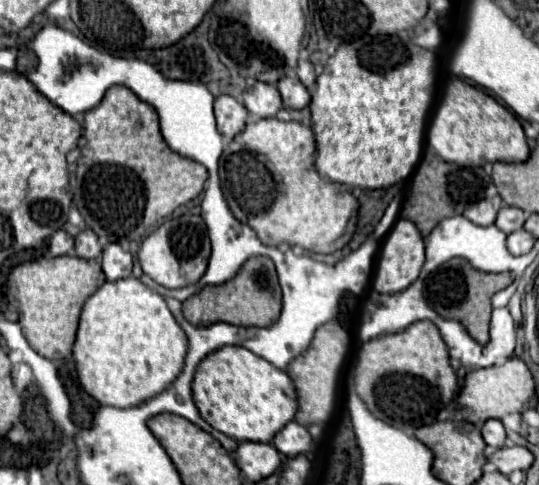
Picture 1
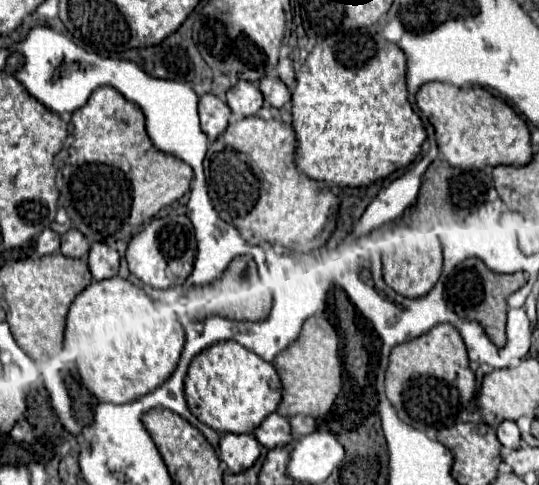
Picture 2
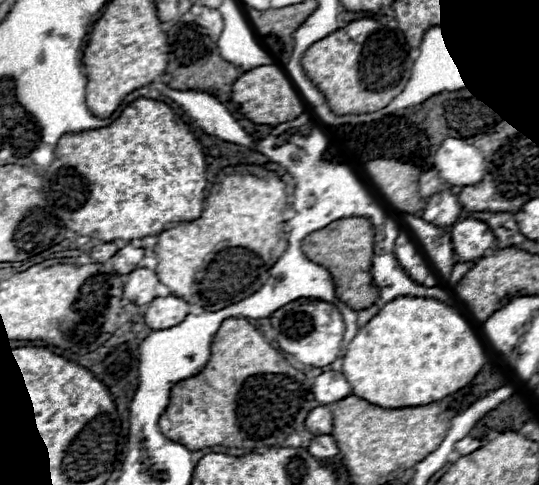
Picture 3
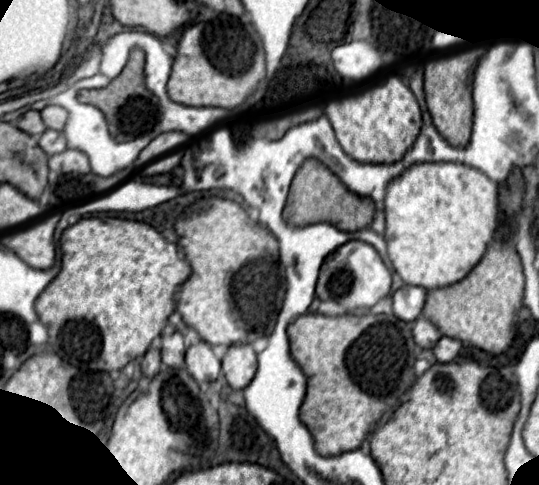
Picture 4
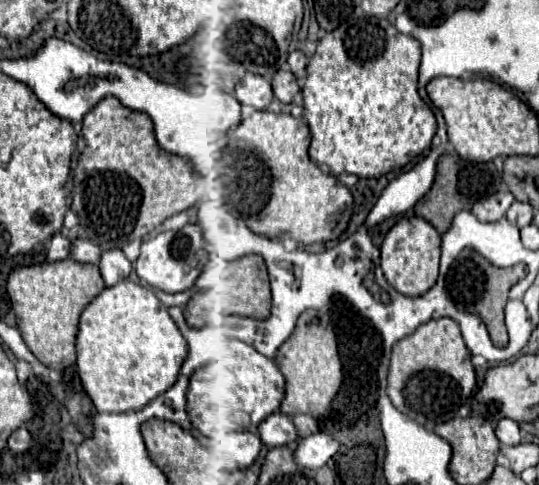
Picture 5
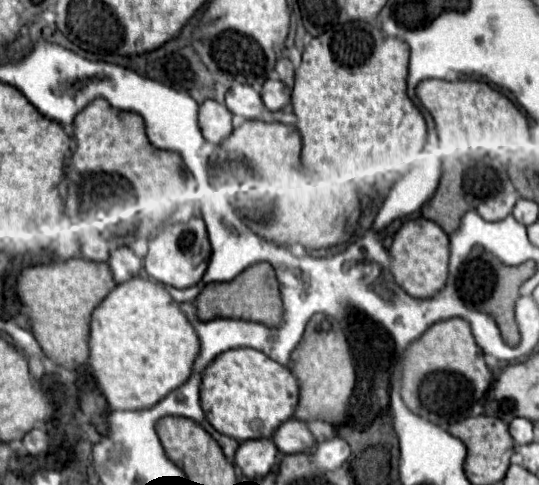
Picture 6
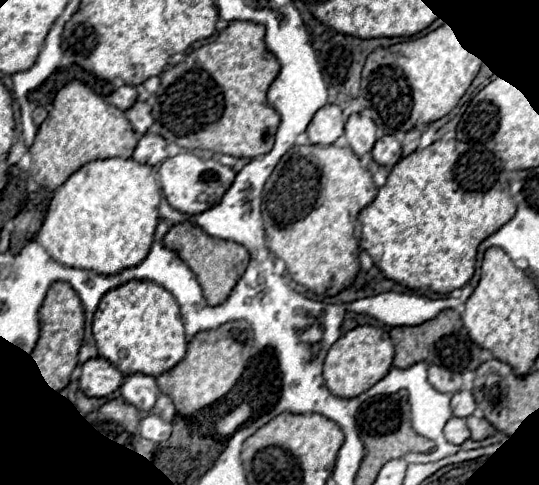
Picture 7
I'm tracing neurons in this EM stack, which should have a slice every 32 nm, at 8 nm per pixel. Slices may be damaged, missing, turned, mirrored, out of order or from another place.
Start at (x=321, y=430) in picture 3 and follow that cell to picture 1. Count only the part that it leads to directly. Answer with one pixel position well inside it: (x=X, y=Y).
(x=87, y=247)

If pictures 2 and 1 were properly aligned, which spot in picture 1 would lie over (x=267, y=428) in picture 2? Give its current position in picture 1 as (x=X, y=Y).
(x=288, y=438)

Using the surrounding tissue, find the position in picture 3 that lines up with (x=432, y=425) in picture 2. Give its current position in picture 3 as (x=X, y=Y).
(x=407, y=55)

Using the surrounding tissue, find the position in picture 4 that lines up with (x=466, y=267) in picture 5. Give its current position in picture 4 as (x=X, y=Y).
(x=126, y=126)

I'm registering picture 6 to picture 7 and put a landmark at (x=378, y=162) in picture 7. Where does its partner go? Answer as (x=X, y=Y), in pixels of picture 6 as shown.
(x=279, y=109)

